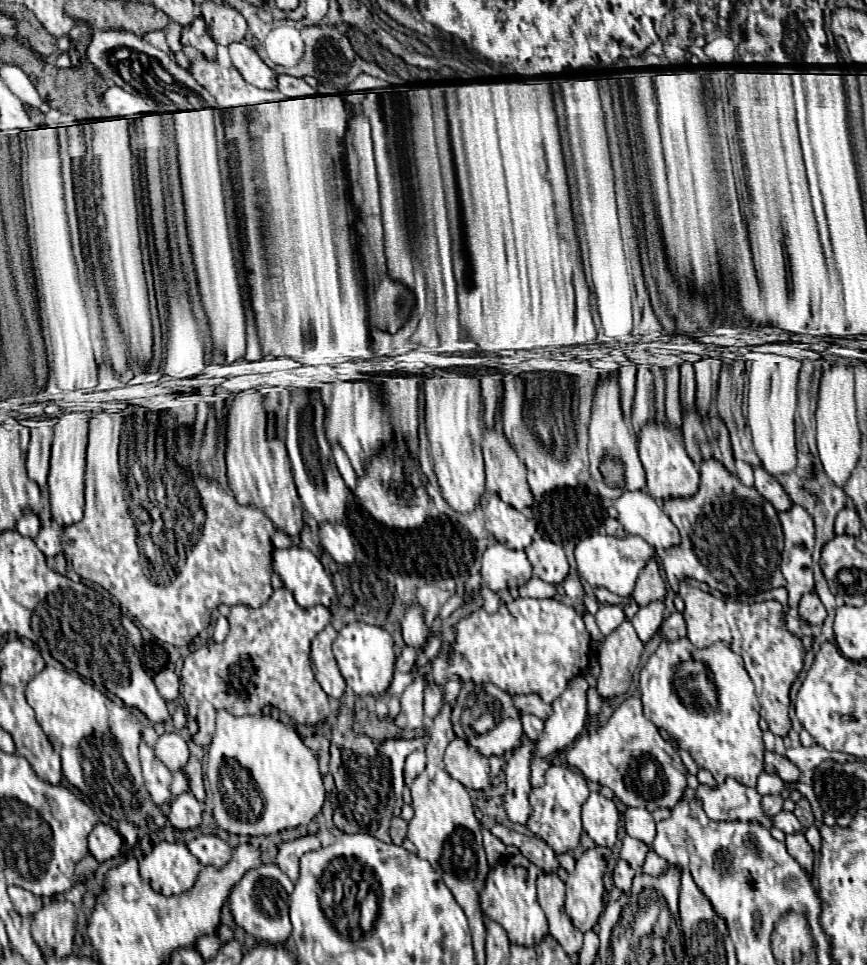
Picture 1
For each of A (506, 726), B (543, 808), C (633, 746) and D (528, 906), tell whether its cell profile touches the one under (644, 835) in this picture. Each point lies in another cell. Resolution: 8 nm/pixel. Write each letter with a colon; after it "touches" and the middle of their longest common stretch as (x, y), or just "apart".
A: apart
B: apart
C: touches (640, 807)
D: apart

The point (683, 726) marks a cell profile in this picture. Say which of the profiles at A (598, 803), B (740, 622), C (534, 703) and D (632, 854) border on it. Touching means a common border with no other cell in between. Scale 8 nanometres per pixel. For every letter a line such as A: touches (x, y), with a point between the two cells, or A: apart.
A: apart
B: touches (743, 662)
C: apart
D: apart

